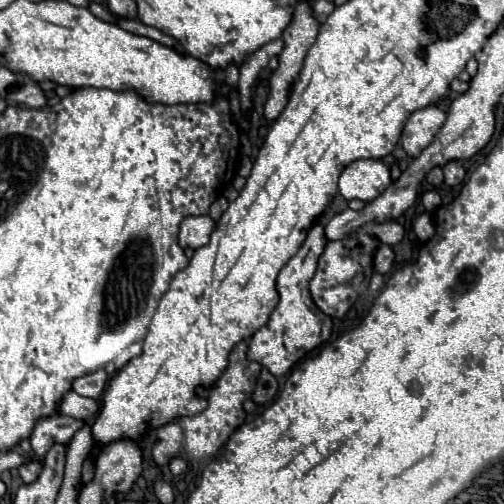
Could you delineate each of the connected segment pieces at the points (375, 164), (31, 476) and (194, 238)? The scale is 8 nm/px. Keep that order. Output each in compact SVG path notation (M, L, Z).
M360 159L352 161L340 175L338 189L340 195L350 199L372 201L392 183L388 167L378 159Z
M26 463L20 467L20 477L24 483L32 483L38 478L38 475L42 471L42 465L40 463Z
M190 215L180 225L178 243L182 249L198 249L204 247L210 241L212 231L216 229L216 223L208 215Z

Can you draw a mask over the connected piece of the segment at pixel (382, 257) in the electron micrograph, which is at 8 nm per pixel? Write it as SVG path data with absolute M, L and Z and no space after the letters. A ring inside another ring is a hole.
M380 245L376 249L376 255L374 255L374 269L378 273L385 275L393 268L394 260L395 254L392 253L392 249L388 245Z

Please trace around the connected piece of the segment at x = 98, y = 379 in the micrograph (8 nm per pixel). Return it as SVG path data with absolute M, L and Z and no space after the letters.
M96 371L96 373L90 373L90 375L84 375L84 377L78 377L72 385L72 389L78 393L78 395L84 395L84 397L92 397L92 399L100 399L102 393L104 393L104 387L106 387L106 381L108 381L108 375L106 371Z

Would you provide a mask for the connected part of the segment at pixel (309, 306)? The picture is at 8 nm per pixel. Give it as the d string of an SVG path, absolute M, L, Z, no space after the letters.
M314 225L306 237L304 245L284 265L284 269L280 271L280 275L276 279L276 291L280 295L276 309L272 311L268 323L264 327L260 327L250 339L248 359L258 361L276 377L286 375L306 353L310 353L312 349L316 349L318 345L328 341L328 337L332 333L332 319L316 307L316 303L312 301L310 291L308 291L308 281L312 279L312 275L316 271L316 263L318 263L318 257L322 253L324 245L326 245L324 227Z

